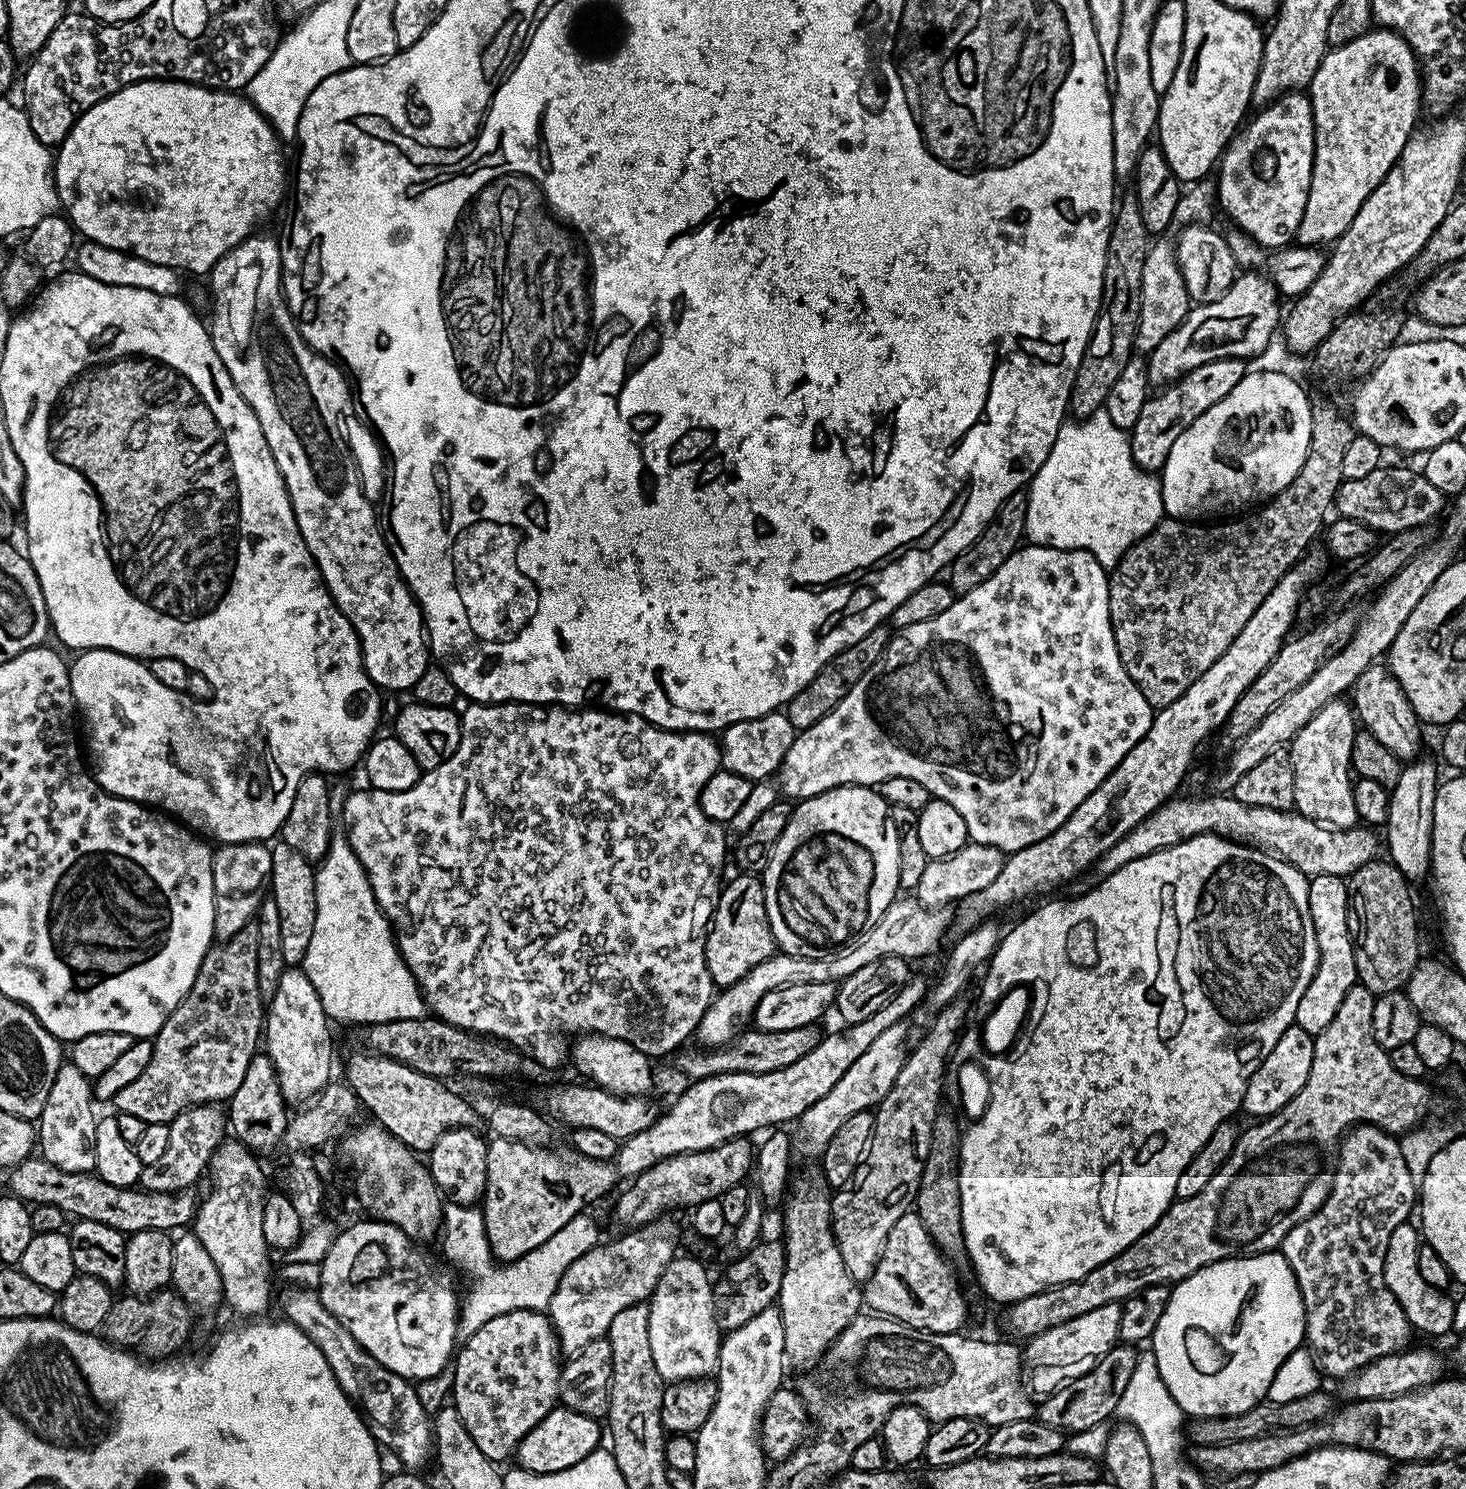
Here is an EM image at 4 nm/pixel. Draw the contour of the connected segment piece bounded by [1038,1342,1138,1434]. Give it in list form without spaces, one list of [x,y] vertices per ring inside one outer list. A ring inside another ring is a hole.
[[[1123,1342],[1117,1343],[1089,1372],[1068,1381],[1051,1396],[1041,1399],[1038,1404],[1038,1419],[1046,1426],[1057,1428],[1065,1434],[1085,1432],[1107,1425],[1107,1420],[1116,1416],[1118,1402],[1134,1374],[1137,1355],[1135,1347]]]

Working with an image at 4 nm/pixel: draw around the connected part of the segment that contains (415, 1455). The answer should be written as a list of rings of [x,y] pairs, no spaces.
[[[296,1291],[300,1292],[294,1293],[284,1304],[284,1312],[288,1315],[285,1316],[287,1323],[301,1328],[310,1338],[310,1342],[314,1342],[314,1346],[318,1346],[318,1350],[322,1350],[322,1358],[326,1358],[326,1362],[330,1362],[330,1370],[334,1374],[334,1378],[338,1378],[338,1386],[342,1386],[342,1390],[358,1405],[364,1419],[368,1421],[368,1427],[372,1429],[372,1437],[375,1438],[377,1445],[384,1450],[389,1448],[404,1463],[401,1465],[405,1469],[424,1470],[420,1468],[426,1467],[428,1459],[432,1456],[432,1424],[434,1428],[434,1420],[418,1398],[417,1385],[413,1381],[404,1380],[398,1374],[386,1370],[386,1366],[382,1366],[382,1362],[378,1362],[378,1358],[366,1354],[366,1350],[362,1346],[358,1346],[358,1342],[354,1342],[354,1336],[334,1318],[334,1314],[330,1314],[330,1310],[326,1310],[326,1306],[322,1306],[319,1291]]]

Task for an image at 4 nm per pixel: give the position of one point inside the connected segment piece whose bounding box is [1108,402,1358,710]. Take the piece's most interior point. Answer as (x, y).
(1179, 596)

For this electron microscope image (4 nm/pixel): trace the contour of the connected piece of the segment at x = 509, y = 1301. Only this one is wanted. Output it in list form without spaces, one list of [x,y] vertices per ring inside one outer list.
[[[451,1202],[444,1204],[442,1240],[443,1236],[443,1259],[453,1269],[459,1270],[461,1268],[468,1275],[469,1280],[468,1293],[465,1291],[460,1301],[460,1325],[456,1331],[457,1337],[461,1341],[469,1340],[477,1330],[486,1326],[486,1322],[490,1322],[490,1318],[498,1318],[498,1314],[510,1314],[514,1310],[538,1312],[547,1309],[554,1290],[558,1290],[558,1282],[562,1278],[562,1274],[566,1274],[569,1266],[578,1262],[578,1258],[582,1258],[582,1254],[586,1254],[591,1248],[597,1247],[598,1241],[601,1239],[595,1222],[588,1217],[588,1214],[581,1214],[570,1218],[570,1222],[566,1222],[566,1226],[562,1226],[562,1230],[558,1230],[558,1234],[554,1234],[554,1238],[546,1238],[546,1242],[542,1242],[542,1246],[538,1246],[538,1250],[530,1250],[522,1258],[507,1261],[501,1266],[496,1257],[493,1256],[490,1250],[490,1242],[486,1238],[483,1211],[471,1204],[453,1204]]]

